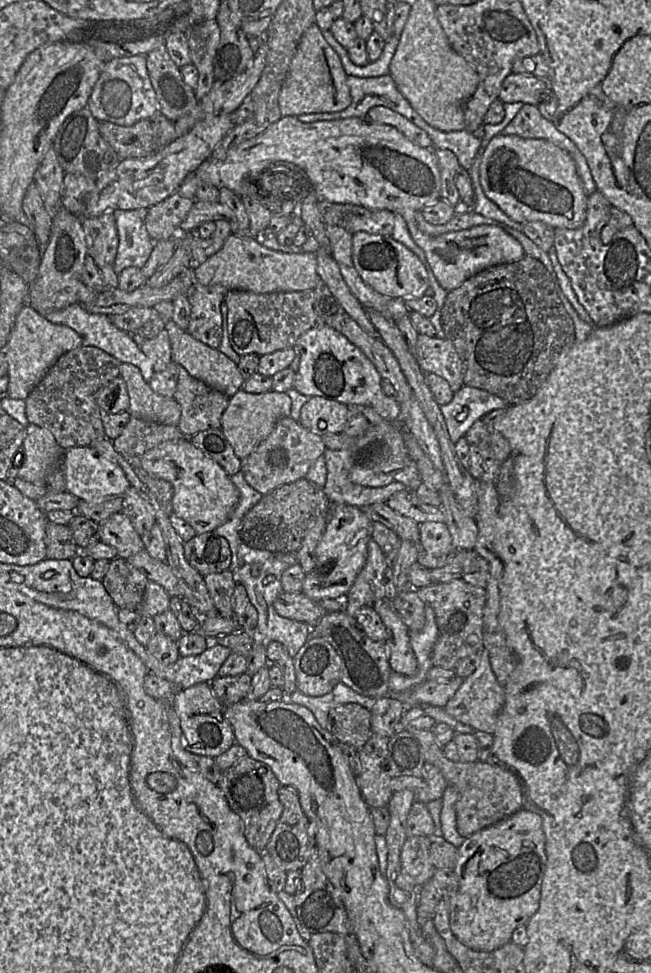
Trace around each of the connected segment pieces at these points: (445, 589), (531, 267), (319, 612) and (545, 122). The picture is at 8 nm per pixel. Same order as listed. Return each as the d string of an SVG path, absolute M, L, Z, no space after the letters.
M460 578L447 583L433 583L417 591L424 603L433 609L438 627L438 638L432 651L432 665L451 670L461 678L468 677L479 666L484 652L483 608L486 590Z
M530 256L512 262L487 268L463 282L461 286L447 292L441 309L441 327L445 339L451 341L463 364L464 385L485 390L504 399L509 405L517 405L530 400L543 385L550 372L556 365L560 354L575 342L575 325L565 309L565 302L569 302L563 295L554 271L549 271L542 262Z
M281 592L274 601L276 612L282 617L316 626L326 611L318 602L311 600L303 592Z
M524 104L517 115L513 118L513 120L501 132L501 134L516 135L522 138L529 139L544 139L560 147L561 149L566 151L574 160L578 177L581 181L581 185L585 191L586 196L588 197L593 192L597 191L596 184L593 180L591 171L583 154L579 151L572 140L570 140L565 134L557 129L556 124L552 120L542 115L536 105Z

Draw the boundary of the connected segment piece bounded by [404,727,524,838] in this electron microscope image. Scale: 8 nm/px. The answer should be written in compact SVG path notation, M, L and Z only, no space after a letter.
M404 727L404 730L419 739L425 750L426 762L436 766L446 782L458 789L459 799L455 805L456 828L462 837L467 838L524 809L520 781L510 769L497 763L488 763L481 760L471 763L453 762L443 754L443 746L436 742L432 730L418 730L413 727Z

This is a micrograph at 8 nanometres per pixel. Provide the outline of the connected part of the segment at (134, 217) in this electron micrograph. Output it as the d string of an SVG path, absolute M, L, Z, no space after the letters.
M146 209L115 210L119 244L112 268L119 274L123 269L136 267L141 269L149 259L154 240L145 226Z

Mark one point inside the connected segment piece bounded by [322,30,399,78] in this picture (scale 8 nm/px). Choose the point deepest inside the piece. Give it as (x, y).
(380, 67)

